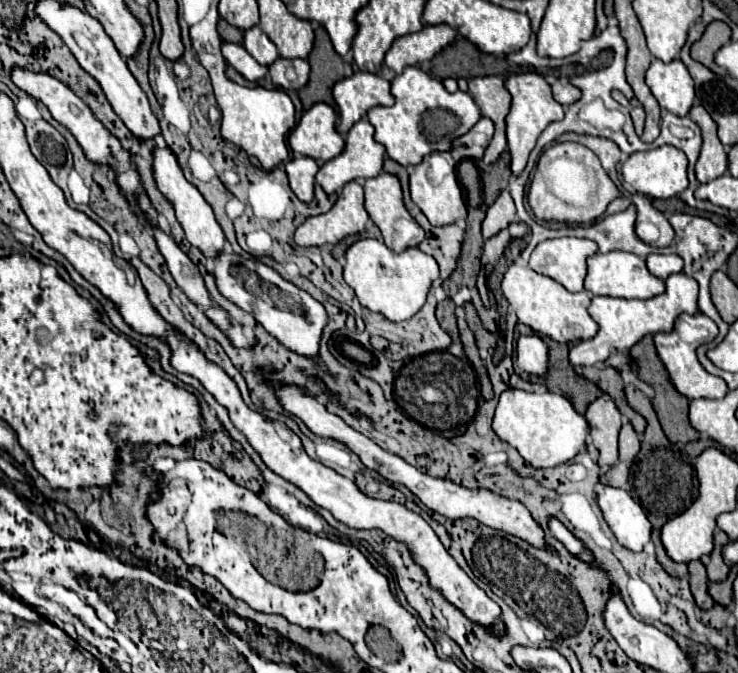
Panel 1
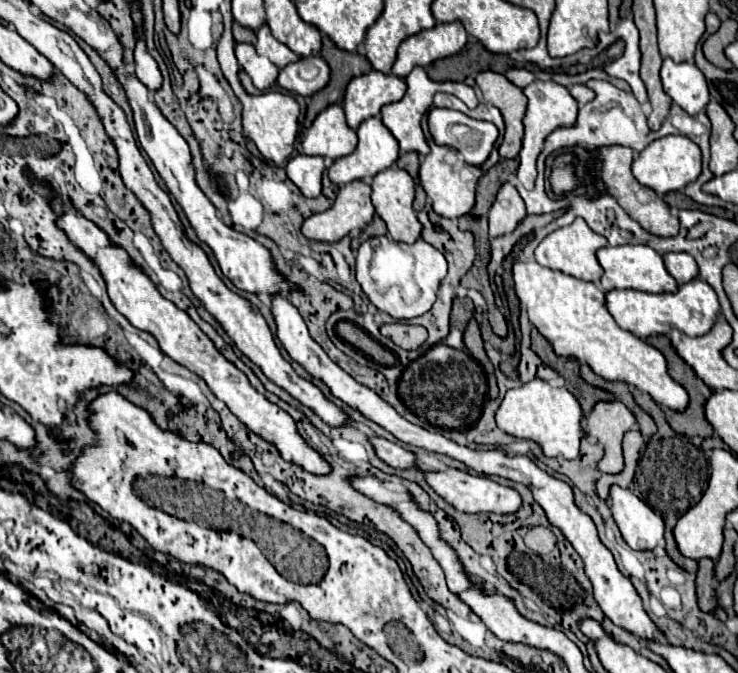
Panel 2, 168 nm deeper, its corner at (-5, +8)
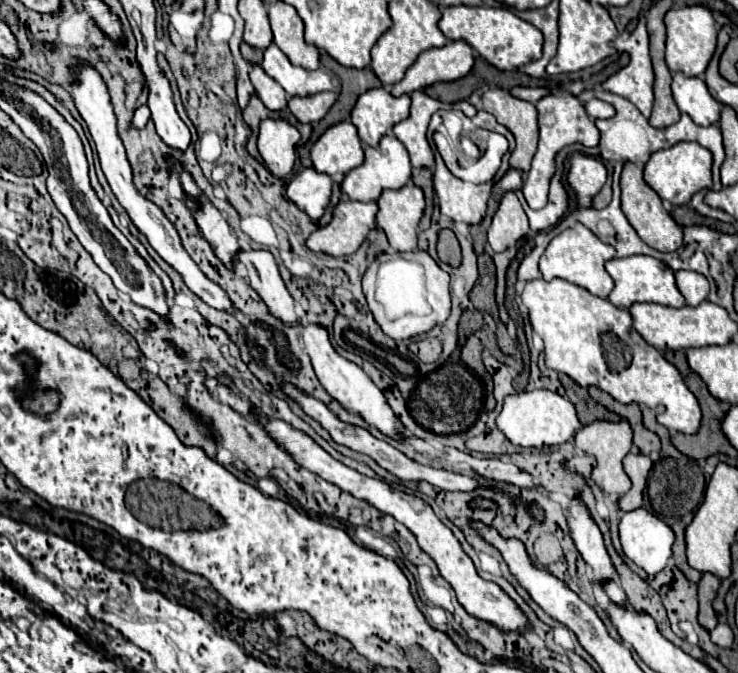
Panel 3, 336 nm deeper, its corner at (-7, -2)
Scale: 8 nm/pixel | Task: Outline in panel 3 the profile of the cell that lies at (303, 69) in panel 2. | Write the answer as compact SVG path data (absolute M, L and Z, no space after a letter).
M322 91L306 97L290 97L288 99L288 109L296 115L300 123L312 123L320 121L326 111L334 105L336 93L334 91Z

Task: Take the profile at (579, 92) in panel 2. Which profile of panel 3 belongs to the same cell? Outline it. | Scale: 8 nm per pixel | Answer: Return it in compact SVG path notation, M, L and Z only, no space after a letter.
M590 99L584 103L584 109L592 119L608 119L614 115L614 107L610 103L604 103L600 99Z

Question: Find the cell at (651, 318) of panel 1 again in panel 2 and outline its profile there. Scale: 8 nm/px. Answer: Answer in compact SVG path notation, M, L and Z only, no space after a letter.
M692 279L690 283L680 285L678 293L652 295L634 289L610 291L606 293L606 305L616 323L640 339L650 335L668 335L672 329L678 329L690 337L700 337L714 327L716 317L720 315L720 303L714 289L700 279Z

